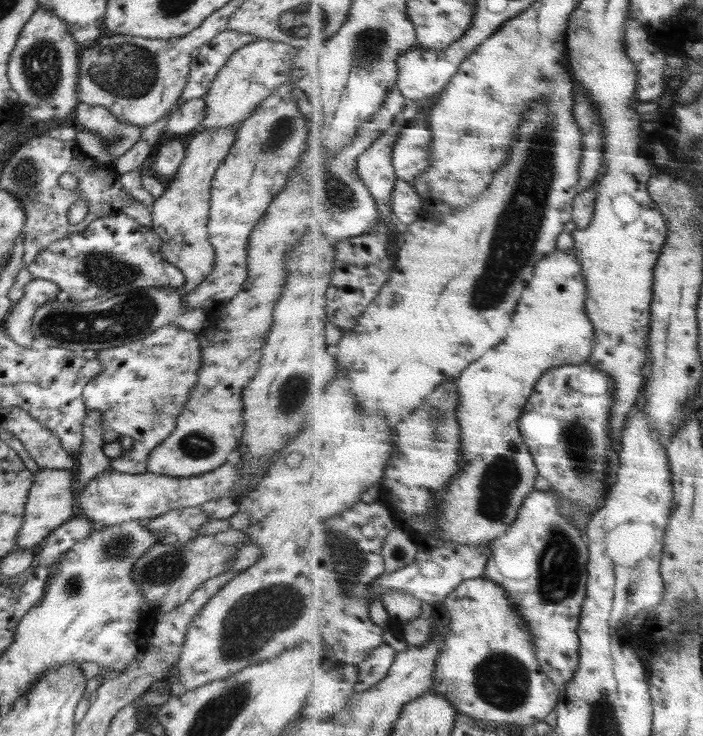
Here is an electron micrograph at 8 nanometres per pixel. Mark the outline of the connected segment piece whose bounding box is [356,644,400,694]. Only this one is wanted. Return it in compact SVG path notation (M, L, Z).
M387 644L375 648L375 651L359 664L361 681L356 687L356 693L362 694L382 682L390 674L399 653L394 646Z

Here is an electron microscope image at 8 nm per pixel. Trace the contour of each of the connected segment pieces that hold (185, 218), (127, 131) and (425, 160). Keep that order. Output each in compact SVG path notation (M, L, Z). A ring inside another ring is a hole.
M208 128L190 135L186 142L185 157L170 180L170 185L152 204L152 230L159 234L162 256L184 274L183 292L191 291L202 282L215 265L215 250L208 242L207 233L211 180L231 148L237 128Z
M78 103L77 124L103 140L103 145L115 160L122 156L140 138L141 126L126 124L116 118L107 108Z
M425 120L412 122L402 129L400 140L395 148L393 160L400 179L410 184L432 166L431 144L435 136Z

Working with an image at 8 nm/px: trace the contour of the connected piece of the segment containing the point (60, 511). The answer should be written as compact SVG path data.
M44 470L33 474L33 484L27 496L24 509L24 522L21 524L15 550L33 551L41 540L63 525L74 516L74 501L76 492L76 475L68 470Z

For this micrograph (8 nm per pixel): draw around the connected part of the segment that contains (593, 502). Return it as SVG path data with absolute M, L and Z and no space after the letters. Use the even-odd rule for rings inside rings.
M569 364L551 368L536 385L520 420L521 431L534 453L539 475L593 516L604 506L610 492L612 413L617 397L615 378L593 364Z

